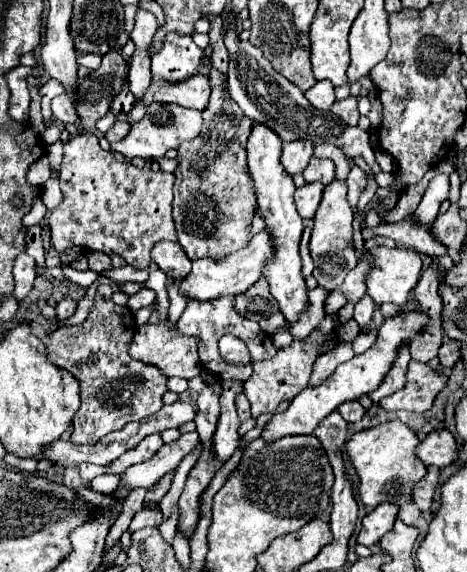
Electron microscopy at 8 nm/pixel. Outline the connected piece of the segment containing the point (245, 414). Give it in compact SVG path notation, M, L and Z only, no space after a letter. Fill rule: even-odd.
M240 394L240 396L236 398L236 408L238 408L238 418L240 418L240 422L252 418L252 414L250 414L250 404L248 404L248 400L246 400L244 394Z

